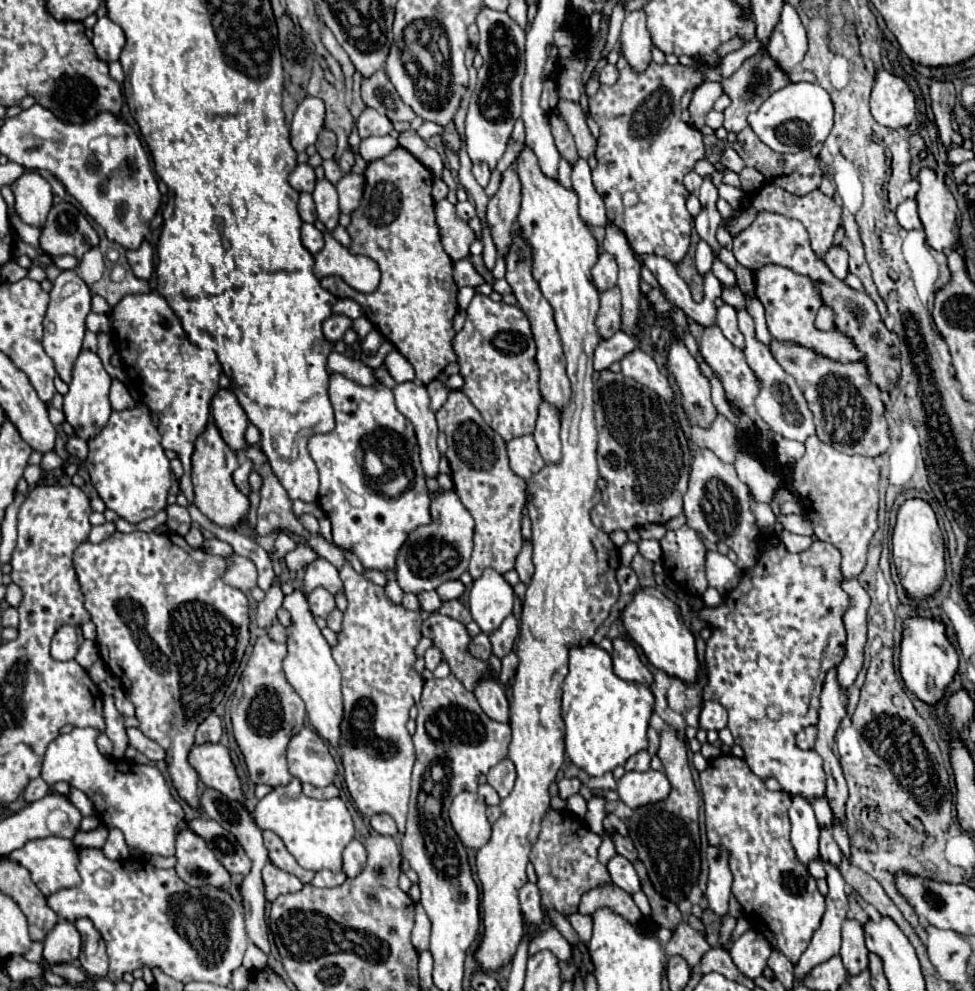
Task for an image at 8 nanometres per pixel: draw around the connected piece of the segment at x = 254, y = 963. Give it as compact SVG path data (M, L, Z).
M248 946L243 958L243 965L249 973L253 973L268 965L268 956L257 946Z

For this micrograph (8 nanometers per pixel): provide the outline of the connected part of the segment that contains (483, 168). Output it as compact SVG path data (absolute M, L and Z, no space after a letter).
M474 163L472 165L472 173L474 173L474 177L476 177L480 187L488 185L488 181L490 181L490 167L486 163Z

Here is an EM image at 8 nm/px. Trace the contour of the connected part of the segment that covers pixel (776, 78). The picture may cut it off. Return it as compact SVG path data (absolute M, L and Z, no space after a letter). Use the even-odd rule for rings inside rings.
M756 53L756 55L748 57L732 77L722 81L724 93L732 99L732 105L724 109L724 115L726 115L724 129L732 131L732 133L740 133L748 125L748 115L752 111L756 111L760 107L760 103L764 103L772 95L772 91L782 89L786 83L790 83L788 75L782 75L782 71L778 71L778 67L774 67L774 61L770 59L770 55Z

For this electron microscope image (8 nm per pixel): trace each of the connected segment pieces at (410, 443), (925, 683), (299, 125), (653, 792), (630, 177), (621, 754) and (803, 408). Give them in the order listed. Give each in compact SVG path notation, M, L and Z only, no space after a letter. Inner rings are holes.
M330 375L330 401L334 407L336 427L326 435L312 435L308 441L310 457L314 459L318 473L320 473L320 493L318 503L326 517L332 521L332 537L334 543L340 547L350 549L364 567L368 569L394 569L396 553L406 541L408 533L418 527L430 523L430 499L426 495L426 477L418 457L418 443L414 435L414 427L397 410L394 405L394 395L384 385L378 387L358 387L350 383L344 375ZM364 449L374 449L386 467L386 473L378 479L372 479L364 473L362 455Z
M908 617L904 619L904 631L900 641L900 675L906 687L924 703L938 703L944 689L954 679L958 669L958 653L946 635L946 625L938 617Z
M308 95L298 105L290 125L292 147L296 151L304 151L308 145L314 145L322 127L324 127L324 101Z
M648 769L644 773L630 771L618 781L618 795L630 807L638 809L650 803L664 801L670 793L670 783L664 773Z
M620 55L620 61L616 63L620 71L620 79L614 85L600 85L598 93L588 99L590 115L600 127L598 147L596 147L596 159L598 165L592 171L592 181L596 191L606 203L608 221L620 227L632 249L636 253L654 253L660 257L666 257L670 263L680 263L688 251L690 245L690 229L692 229L692 215L686 209L686 201L690 193L686 191L682 179L688 171L694 169L696 161L704 159L704 143L702 133L684 123L680 119L682 107L680 104L689 104L694 89L704 81L702 75L690 67L684 65L656 65L650 63L650 67L644 73L634 73L626 59ZM626 191L638 193L638 203L634 207L622 205L622 195Z
M594 645L578 647L570 651L570 673L564 681L564 697L562 697L562 719L564 719L564 747L570 761L580 767L590 777L600 777L612 771L618 765L624 765L632 755L644 751L648 747L648 721L654 707L652 691L634 681L624 681L612 671L610 655Z
M738 309L738 327L740 327L740 333L744 335L746 339L746 347L744 347L744 353L746 353L746 361L750 365L750 369L754 371L756 379L760 381L760 393L756 397L756 409L758 409L758 415L772 427L774 433L780 433L782 437L786 439L794 439L794 441L800 441L804 443L810 435L814 435L814 421L812 421L812 413L806 405L806 399L800 391L800 387L796 385L796 381L776 363L776 359L772 357L770 349L760 343L756 339L756 333L754 333L754 319L750 317L750 313L746 309Z

